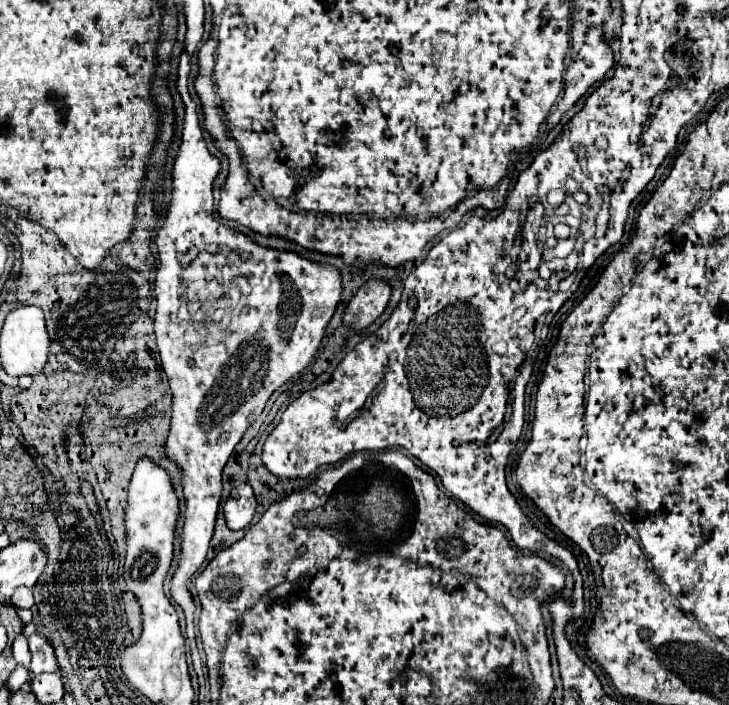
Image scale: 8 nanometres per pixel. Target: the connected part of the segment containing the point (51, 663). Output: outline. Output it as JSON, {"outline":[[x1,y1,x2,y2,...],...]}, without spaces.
{"outline":[[33,633,29,639,29,649,31,649,31,667,29,667,29,677,37,677,41,673,57,673,57,659,53,655,51,643,41,637,39,633]]}

